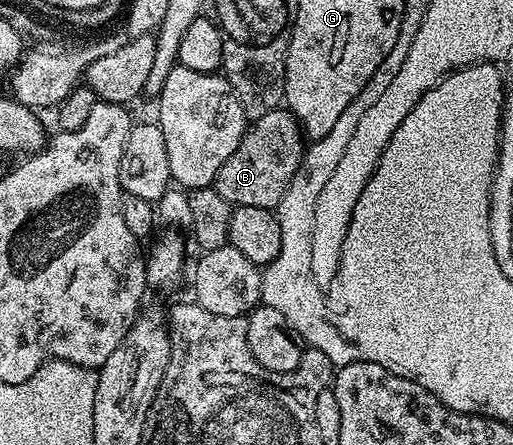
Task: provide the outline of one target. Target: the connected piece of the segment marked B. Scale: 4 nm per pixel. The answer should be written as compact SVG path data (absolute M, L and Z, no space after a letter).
M280 108L265 112L265 116L254 119L244 129L237 152L221 164L213 188L225 196L232 207L248 206L274 211L281 196L285 196L285 188L289 188L289 180L293 180L293 172L297 172L301 164L304 149L305 135L290 110Z

